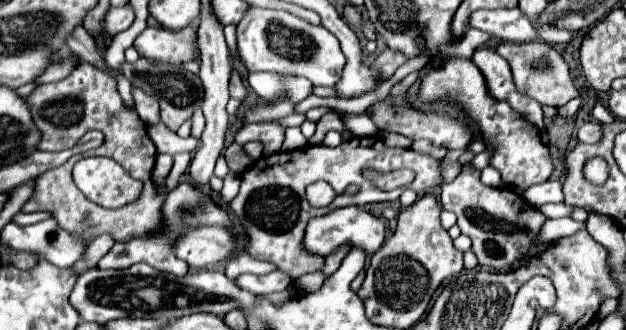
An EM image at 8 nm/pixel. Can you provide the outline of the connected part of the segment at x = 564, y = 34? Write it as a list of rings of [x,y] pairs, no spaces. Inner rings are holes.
[[[547,24],[545,28],[543,26],[537,26],[537,34],[539,34],[539,38],[543,40],[543,42],[547,42],[547,44],[567,44],[567,42],[571,42],[571,38],[573,38],[573,34],[569,32],[569,30],[561,30],[561,28],[553,28],[551,24]]]

